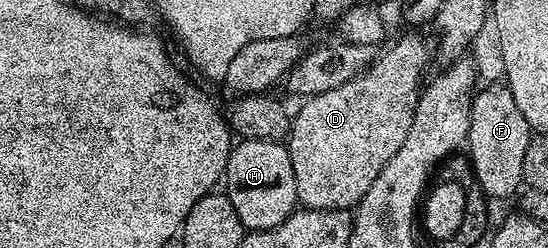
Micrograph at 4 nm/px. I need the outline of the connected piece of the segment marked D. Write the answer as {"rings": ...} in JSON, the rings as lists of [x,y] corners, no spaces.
{"rings":[[[407,33],[404,37],[397,38],[384,53],[380,52],[375,60],[371,62],[370,67],[361,75],[349,79],[349,83],[341,83],[341,87],[333,87],[333,91],[325,91],[316,97],[308,97],[300,104],[304,105],[296,113],[293,113],[291,117],[291,132],[285,142],[289,151],[289,159],[293,163],[293,179],[297,187],[297,201],[300,206],[309,209],[350,210],[352,207],[358,205],[361,198],[365,195],[365,191],[369,191],[369,187],[373,187],[373,179],[377,179],[377,175],[381,175],[385,163],[389,163],[389,159],[393,159],[393,155],[397,155],[401,143],[405,143],[405,135],[409,135],[409,127],[413,127],[413,111],[417,107],[420,89],[425,81],[423,72],[426,71],[431,57],[433,61],[432,46],[430,49],[417,34]]]}

